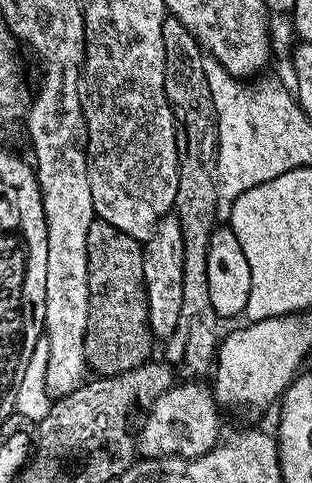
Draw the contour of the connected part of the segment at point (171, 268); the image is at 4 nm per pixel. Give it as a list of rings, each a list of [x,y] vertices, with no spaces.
[[[177,214],[165,215],[145,240],[142,256],[144,257],[144,285],[148,297],[148,321],[150,334],[155,340],[165,341],[176,329],[176,320],[180,317],[180,305],[184,305],[184,233],[180,229]]]

